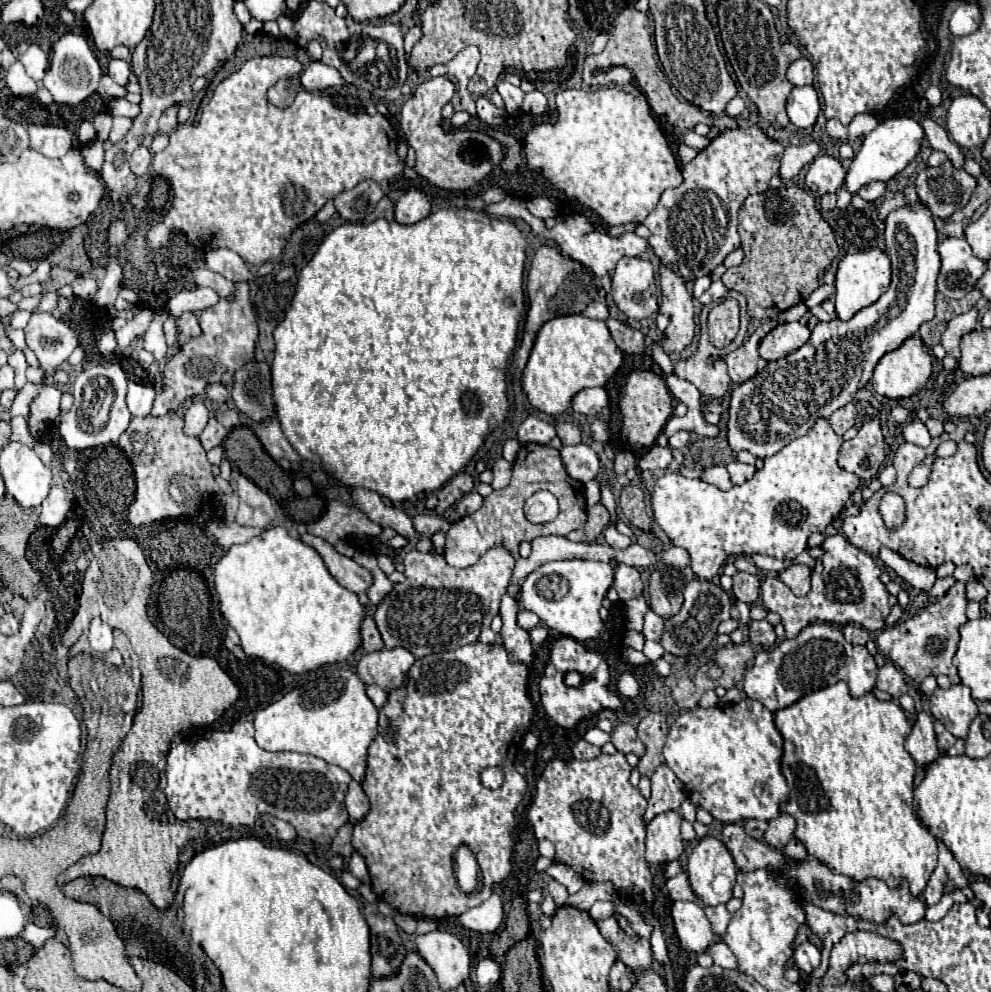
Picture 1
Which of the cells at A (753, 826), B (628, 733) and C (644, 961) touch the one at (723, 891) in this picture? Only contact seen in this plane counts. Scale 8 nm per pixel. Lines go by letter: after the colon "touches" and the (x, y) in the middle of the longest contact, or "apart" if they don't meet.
A: apart
B: apart
C: apart

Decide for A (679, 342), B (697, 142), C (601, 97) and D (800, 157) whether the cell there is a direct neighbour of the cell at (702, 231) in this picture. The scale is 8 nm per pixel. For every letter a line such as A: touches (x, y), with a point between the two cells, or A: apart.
A: touches (676, 272)
B: touches (705, 147)
C: touches (664, 191)
D: touches (781, 160)

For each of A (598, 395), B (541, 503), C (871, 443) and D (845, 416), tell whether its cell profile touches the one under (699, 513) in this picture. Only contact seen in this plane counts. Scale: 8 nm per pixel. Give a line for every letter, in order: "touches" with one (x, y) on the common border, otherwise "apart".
A: apart
B: apart
C: touches (846, 469)
D: touches (833, 428)

